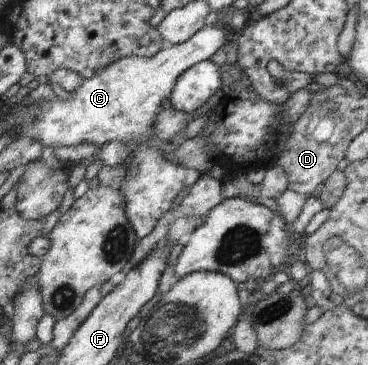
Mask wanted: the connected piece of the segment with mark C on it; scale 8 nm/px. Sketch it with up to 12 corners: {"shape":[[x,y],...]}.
{"shape":[[206,26],[151,58],[125,57],[45,101],[18,138],[130,145],[120,183],[141,239],[203,172],[153,130],[162,99],[226,47]]}

